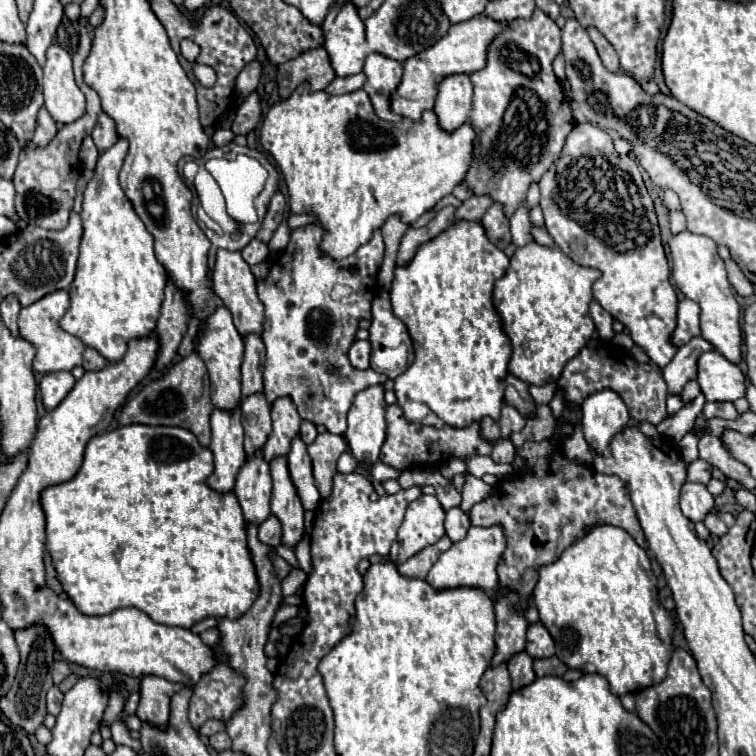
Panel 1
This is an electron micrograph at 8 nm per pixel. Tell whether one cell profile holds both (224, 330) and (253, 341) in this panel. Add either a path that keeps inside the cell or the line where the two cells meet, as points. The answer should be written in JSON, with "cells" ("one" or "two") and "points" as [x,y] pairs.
{"cells":"two","points":[[243,338],[245,345],[244,360],[242,361],[241,366],[241,392],[243,398]]}

